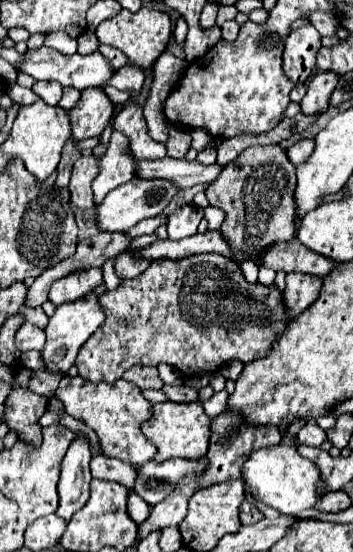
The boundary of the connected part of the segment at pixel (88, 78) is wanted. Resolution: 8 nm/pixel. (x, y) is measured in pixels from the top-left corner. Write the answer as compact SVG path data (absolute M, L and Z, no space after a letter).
M41 47L35 51L27 51L23 65L19 67L19 71L35 77L35 79L53 79L59 81L63 87L75 87L79 91L87 89L87 87L105 87L107 81L115 75L115 69L111 65L111 61L107 57L103 57L99 51L89 53L89 55L81 55L81 53L73 53L73 55L63 55L55 49L49 47Z

